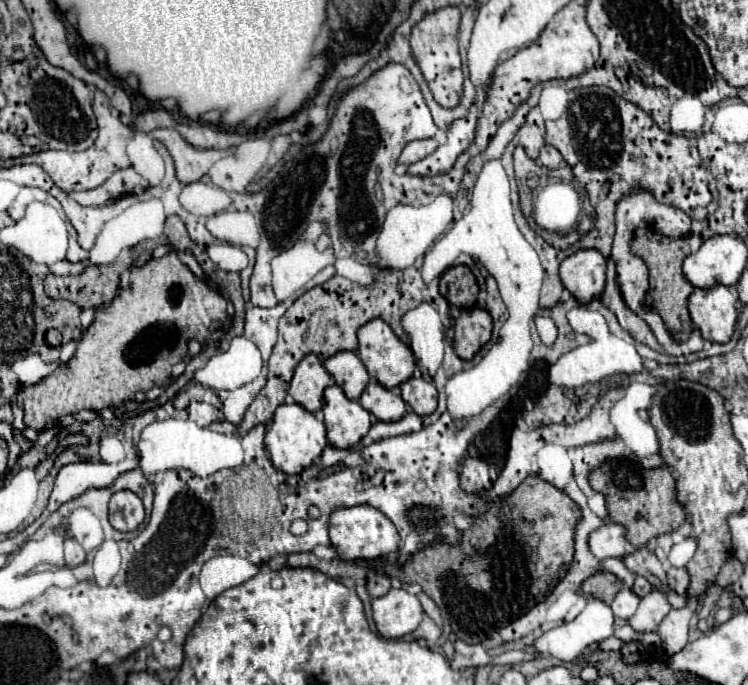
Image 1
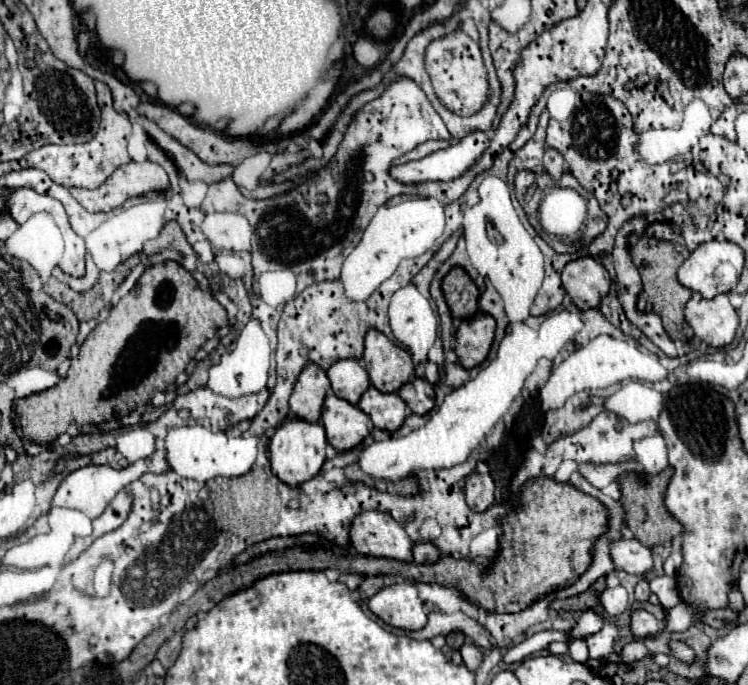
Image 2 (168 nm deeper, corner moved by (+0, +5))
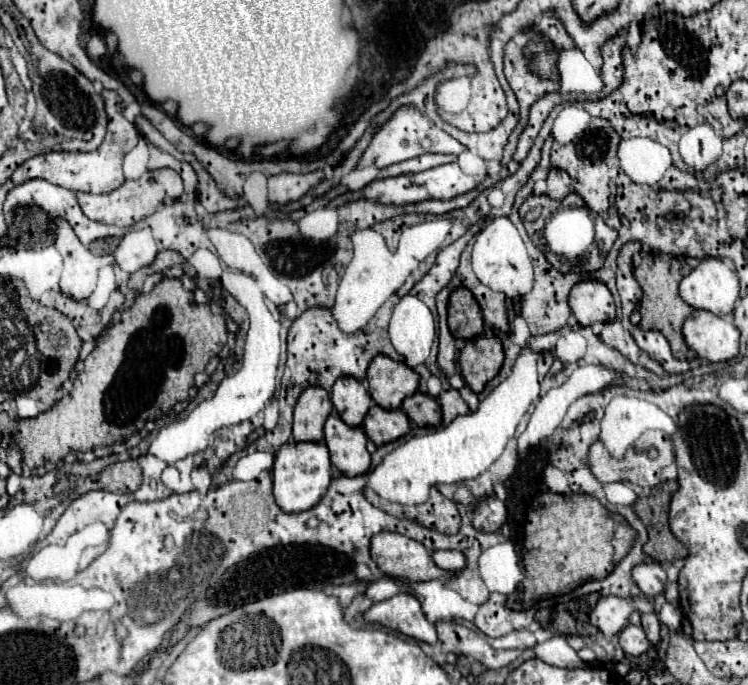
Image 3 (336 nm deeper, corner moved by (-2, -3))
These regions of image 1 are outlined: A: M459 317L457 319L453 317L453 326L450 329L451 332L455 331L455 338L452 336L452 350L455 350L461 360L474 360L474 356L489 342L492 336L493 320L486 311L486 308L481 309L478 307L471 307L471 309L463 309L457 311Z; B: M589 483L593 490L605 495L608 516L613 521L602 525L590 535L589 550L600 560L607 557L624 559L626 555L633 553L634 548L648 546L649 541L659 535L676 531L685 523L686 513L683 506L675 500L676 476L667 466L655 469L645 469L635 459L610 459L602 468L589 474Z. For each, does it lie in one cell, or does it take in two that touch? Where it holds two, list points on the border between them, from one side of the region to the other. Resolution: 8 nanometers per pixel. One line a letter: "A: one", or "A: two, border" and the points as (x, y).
A: one
B: two, border (613, 522), (619, 523), (625, 529), (626, 539), (634, 547)

